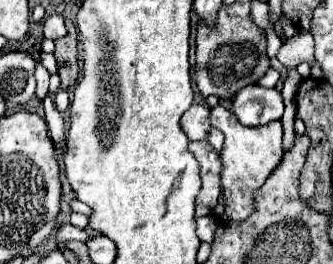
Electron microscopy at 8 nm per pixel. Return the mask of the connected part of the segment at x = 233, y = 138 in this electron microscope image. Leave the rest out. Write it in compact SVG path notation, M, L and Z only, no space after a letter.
M223 106L211 108L211 126L219 128L225 134L225 144L221 150L223 158L223 170L221 170L221 206L223 206L223 218L229 220L243 220L253 212L253 194L259 190L269 174L279 166L283 158L283 146L281 136L283 128L281 122L269 122L265 126L241 126L237 118Z

